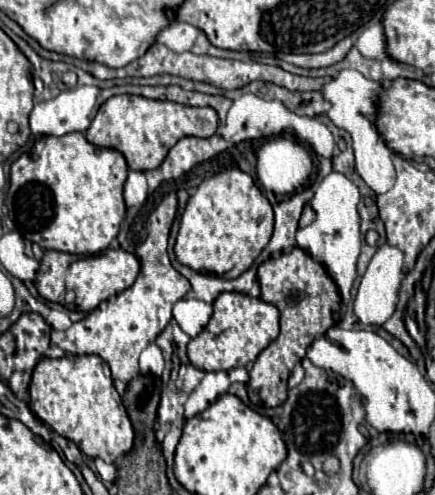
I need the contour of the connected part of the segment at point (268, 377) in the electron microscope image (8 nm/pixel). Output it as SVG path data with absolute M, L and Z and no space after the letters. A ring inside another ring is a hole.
M293 248L277 260L263 262L257 270L257 278L261 286L261 298L277 306L281 314L281 332L253 362L249 370L247 394L253 404L275 408L287 400L287 378L293 366L305 358L305 350L313 344L313 340L325 336L325 332L335 324L335 316L339 316L341 296L337 284L331 280L325 268L301 248ZM293 292L301 294L301 300L295 304L289 302L289 296Z

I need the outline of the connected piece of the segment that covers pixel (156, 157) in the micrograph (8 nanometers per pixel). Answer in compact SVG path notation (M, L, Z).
M123 94L123 96L113 96L101 104L85 136L93 146L113 148L121 152L131 170L145 172L157 168L177 140L185 136L197 136L197 138L213 136L217 130L217 120L219 118L213 108L193 108L177 102Z

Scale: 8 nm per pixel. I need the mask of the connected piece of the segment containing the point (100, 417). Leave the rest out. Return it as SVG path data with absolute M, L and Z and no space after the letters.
M99 356L43 358L29 384L31 410L59 436L73 440L85 456L115 462L133 446L133 426L117 394L111 370Z

